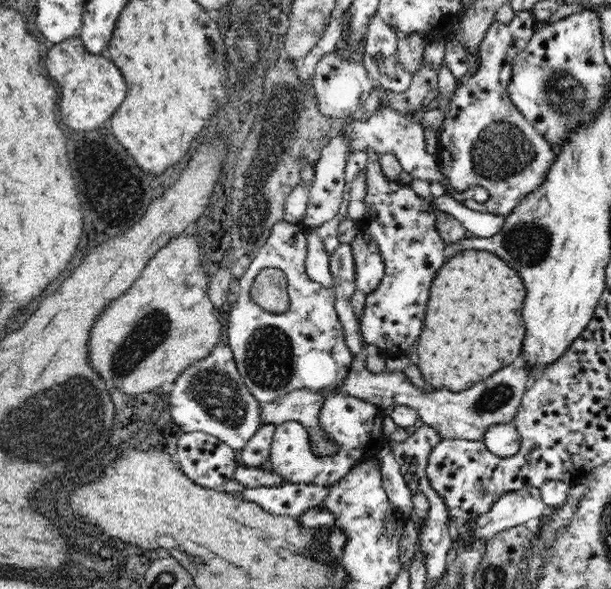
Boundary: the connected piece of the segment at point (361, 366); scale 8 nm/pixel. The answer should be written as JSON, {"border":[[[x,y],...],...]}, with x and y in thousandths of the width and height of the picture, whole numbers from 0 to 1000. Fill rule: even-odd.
{"border":[[[591,594],[578,604],[578,625],[553,664],[566,664],[566,669],[606,683],[624,696],[642,696],[656,688],[674,693],[684,701],[686,718],[707,723],[723,747],[782,747],[791,745],[799,727],[805,723],[836,720],[840,706],[854,686],[854,672],[864,662],[866,650],[867,633],[853,623],[848,628],[815,628],[815,635],[809,635],[805,642],[795,642],[756,666],[727,659],[712,664],[687,662],[668,647],[664,635],[655,628],[630,628],[624,635],[606,632],[597,621],[597,598]]]}

